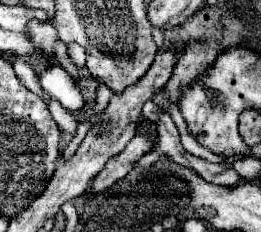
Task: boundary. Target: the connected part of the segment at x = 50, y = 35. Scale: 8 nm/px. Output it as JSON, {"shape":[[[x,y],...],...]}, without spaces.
{"shape":[[[36,19],[30,21],[30,31],[28,31],[28,37],[32,39],[32,43],[36,47],[40,47],[48,57],[54,55],[54,41],[56,41],[56,31],[54,31],[54,25],[50,21],[46,23],[38,23]]]}

